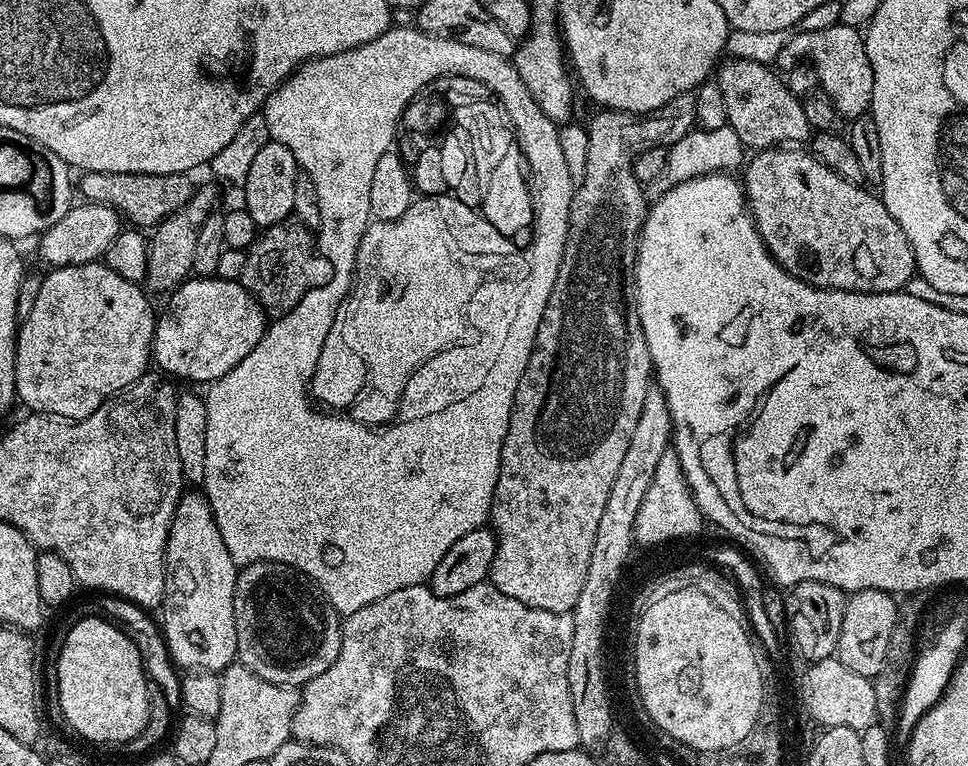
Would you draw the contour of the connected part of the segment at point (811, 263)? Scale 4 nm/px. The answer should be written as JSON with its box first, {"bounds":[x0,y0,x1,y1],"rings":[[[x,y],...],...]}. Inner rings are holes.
{"bounds":[742,146,916,292],"rings":[[[796,146],[766,148],[757,151],[753,156],[756,157],[753,160],[751,157],[743,169],[743,172],[745,171],[744,176],[742,175],[744,198],[748,201],[748,210],[752,213],[752,221],[756,223],[756,228],[760,232],[761,238],[764,239],[764,245],[767,246],[768,252],[787,272],[814,285],[815,288],[833,288],[839,292],[898,292],[907,285],[908,279],[916,272],[916,259],[902,226],[898,226],[898,222],[894,222],[890,210],[886,210],[883,199],[877,193],[875,196],[874,193],[867,192],[867,187],[843,180],[838,174],[834,174],[834,170],[826,167],[818,157],[813,156],[811,151],[801,150]]]}

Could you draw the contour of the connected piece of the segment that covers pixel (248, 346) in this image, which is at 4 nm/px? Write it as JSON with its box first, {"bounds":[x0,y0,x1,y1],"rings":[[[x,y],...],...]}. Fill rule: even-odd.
{"bounds":[152,276,266,386],"rings":[[[212,276],[189,278],[171,293],[170,299],[168,309],[159,313],[156,322],[156,332],[152,336],[152,360],[161,373],[177,381],[197,380],[204,386],[222,378],[222,374],[230,374],[230,370],[234,370],[234,366],[238,366],[238,362],[258,346],[266,327],[264,308],[252,293],[241,286],[239,280],[226,281]]]}

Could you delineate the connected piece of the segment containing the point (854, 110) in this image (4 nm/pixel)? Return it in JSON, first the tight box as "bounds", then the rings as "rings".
{"bounds":[775,22,874,118],"rings":[[[833,22],[821,32],[799,32],[789,35],[786,46],[782,46],[778,54],[775,67],[785,70],[794,67],[799,60],[809,60],[824,75],[822,91],[834,102],[841,117],[855,118],[867,113],[871,109],[874,94],[874,70],[866,54],[861,29]]]}

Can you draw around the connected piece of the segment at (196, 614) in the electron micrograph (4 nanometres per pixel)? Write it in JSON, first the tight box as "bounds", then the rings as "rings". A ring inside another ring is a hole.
{"bounds":[162,491,238,672],"rings":[[[185,491],[176,503],[164,551],[164,571],[170,591],[162,605],[162,633],[173,663],[184,670],[223,672],[237,659],[234,586],[238,565],[222,542],[203,491]]]}

